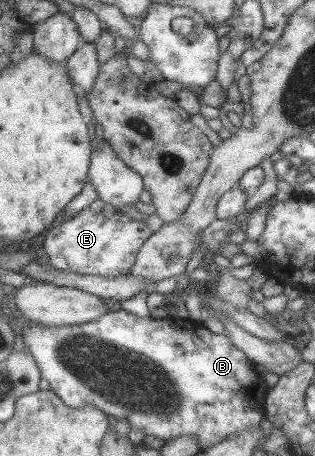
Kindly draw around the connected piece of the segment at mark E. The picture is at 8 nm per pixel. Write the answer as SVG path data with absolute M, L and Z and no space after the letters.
M85 209L49 230L43 245L50 263L57 269L115 277L127 275L129 268L136 261L136 253L141 244L151 234L151 228L144 222L133 221L120 213L105 219L101 213L91 214L89 209Z

